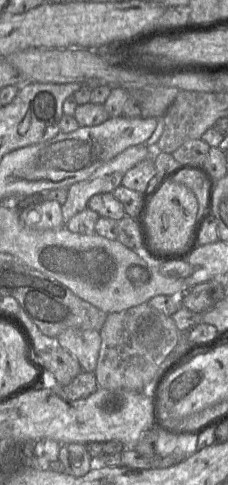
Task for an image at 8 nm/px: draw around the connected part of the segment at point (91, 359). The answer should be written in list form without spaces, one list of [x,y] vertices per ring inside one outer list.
[[[67,329],[56,339],[62,348],[78,360],[83,371],[94,373],[101,347],[99,331]]]

